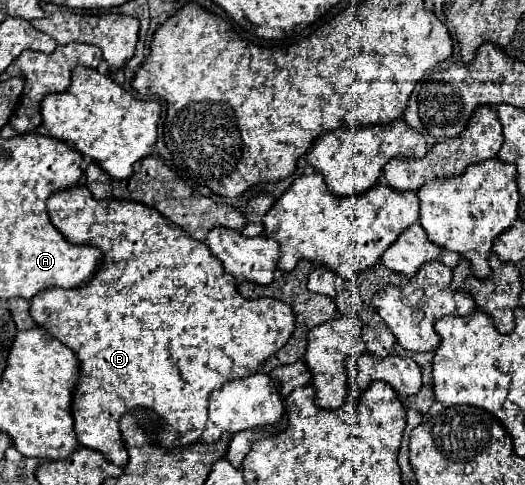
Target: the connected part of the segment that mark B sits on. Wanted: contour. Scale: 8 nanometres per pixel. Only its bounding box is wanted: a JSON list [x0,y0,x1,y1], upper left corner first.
[30,185,296,467]

